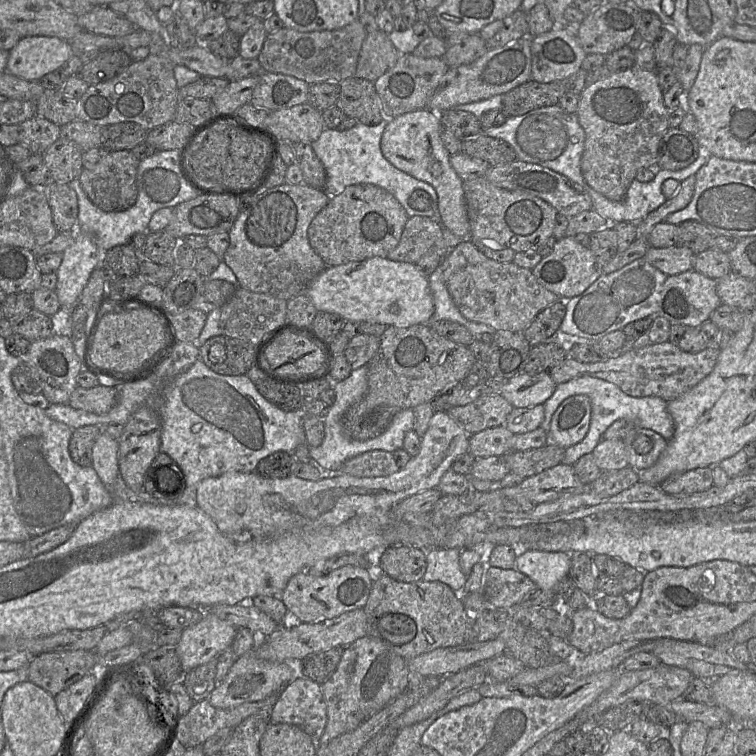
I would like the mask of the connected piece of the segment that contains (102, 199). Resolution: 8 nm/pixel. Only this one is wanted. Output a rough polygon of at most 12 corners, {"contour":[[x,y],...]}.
{"contour":[[103,151],[80,184],[89,200],[119,212],[137,200],[140,160]]}

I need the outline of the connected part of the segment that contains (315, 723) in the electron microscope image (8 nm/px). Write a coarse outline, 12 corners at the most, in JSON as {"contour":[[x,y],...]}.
{"contour":[[297,673],[280,690],[271,723],[317,742],[327,723],[321,685]]}

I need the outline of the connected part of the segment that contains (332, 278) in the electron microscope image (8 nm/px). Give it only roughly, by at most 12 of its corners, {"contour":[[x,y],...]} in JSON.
{"contour":[[380,256],[326,267],[302,294],[344,321],[430,324],[428,278]]}

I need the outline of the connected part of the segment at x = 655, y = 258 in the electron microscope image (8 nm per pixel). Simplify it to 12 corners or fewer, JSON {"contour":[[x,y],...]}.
{"contour":[[650,247],[644,259],[667,276],[693,270],[688,247]]}

